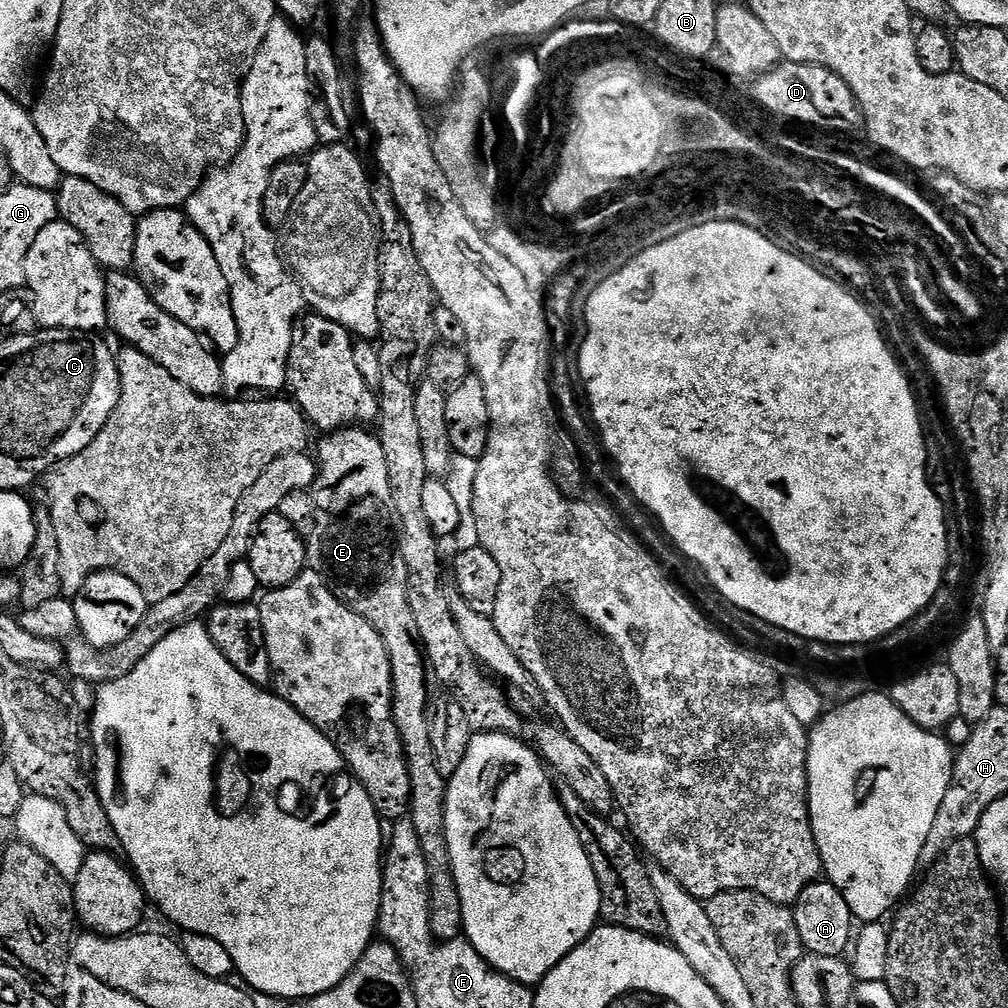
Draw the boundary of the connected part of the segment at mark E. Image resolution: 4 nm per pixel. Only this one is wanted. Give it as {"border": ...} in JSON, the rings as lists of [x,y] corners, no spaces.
{"border":[[[353,426],[323,437],[314,485],[318,510],[322,510],[322,534],[307,541],[308,559],[332,591],[374,626],[388,650],[394,687],[392,714],[404,743],[412,778],[410,819],[422,842],[432,877],[432,935],[437,941],[447,942],[464,936],[464,918],[462,898],[448,853],[445,812],[448,780],[446,772],[444,776],[440,769],[437,737],[436,740],[432,737],[434,680],[424,654],[418,622],[414,622],[414,610],[410,610],[406,558],[402,558],[400,519],[390,490],[386,450],[379,435],[372,433],[371,436],[368,432],[371,431]]]}

